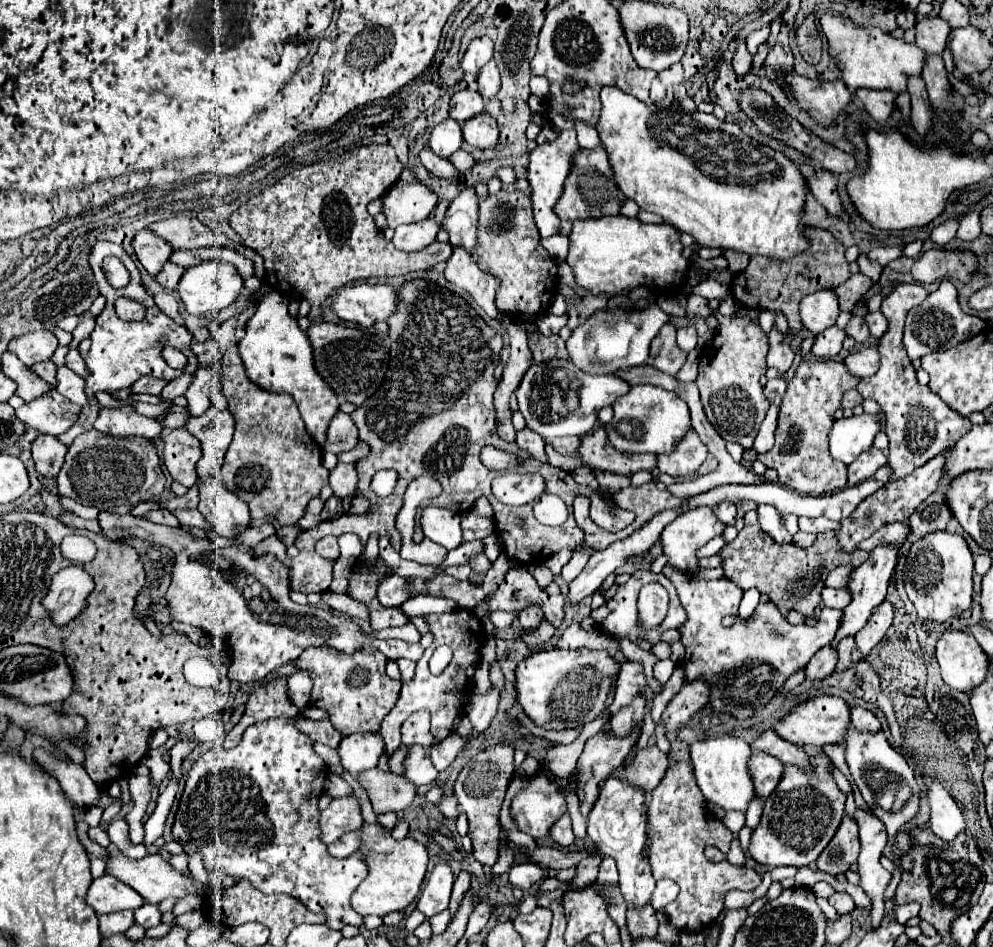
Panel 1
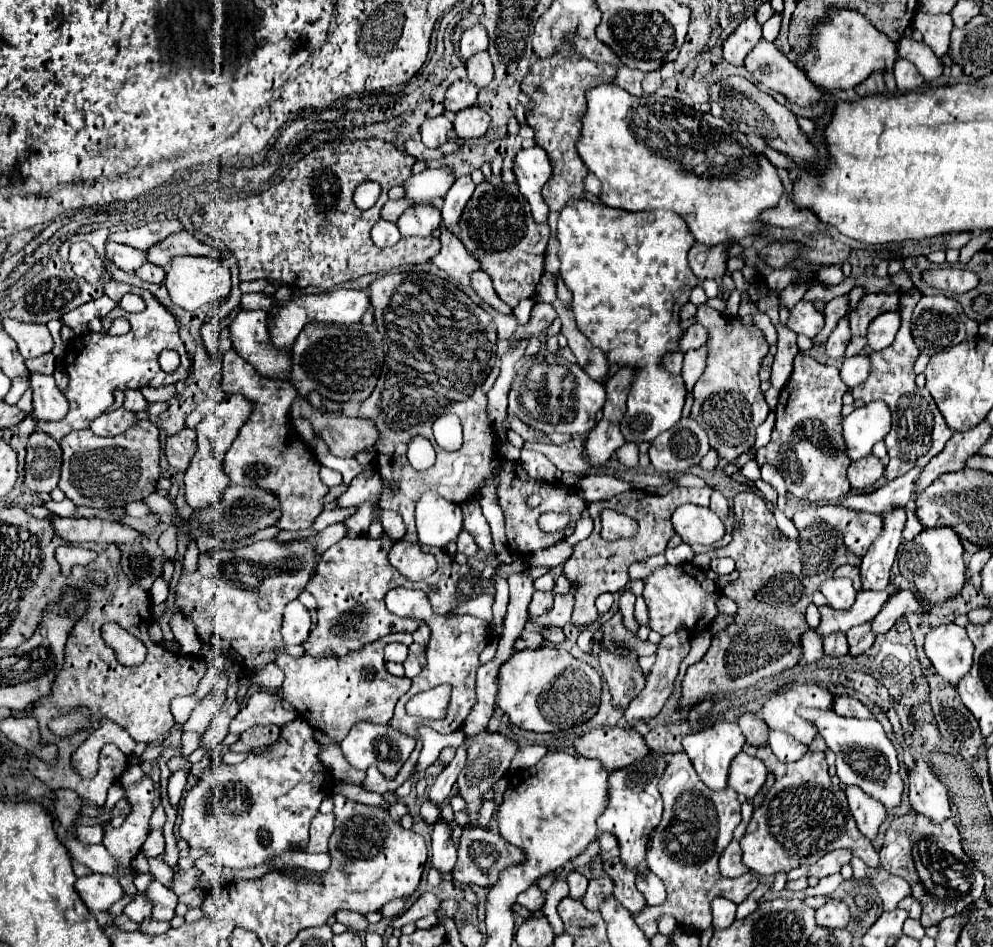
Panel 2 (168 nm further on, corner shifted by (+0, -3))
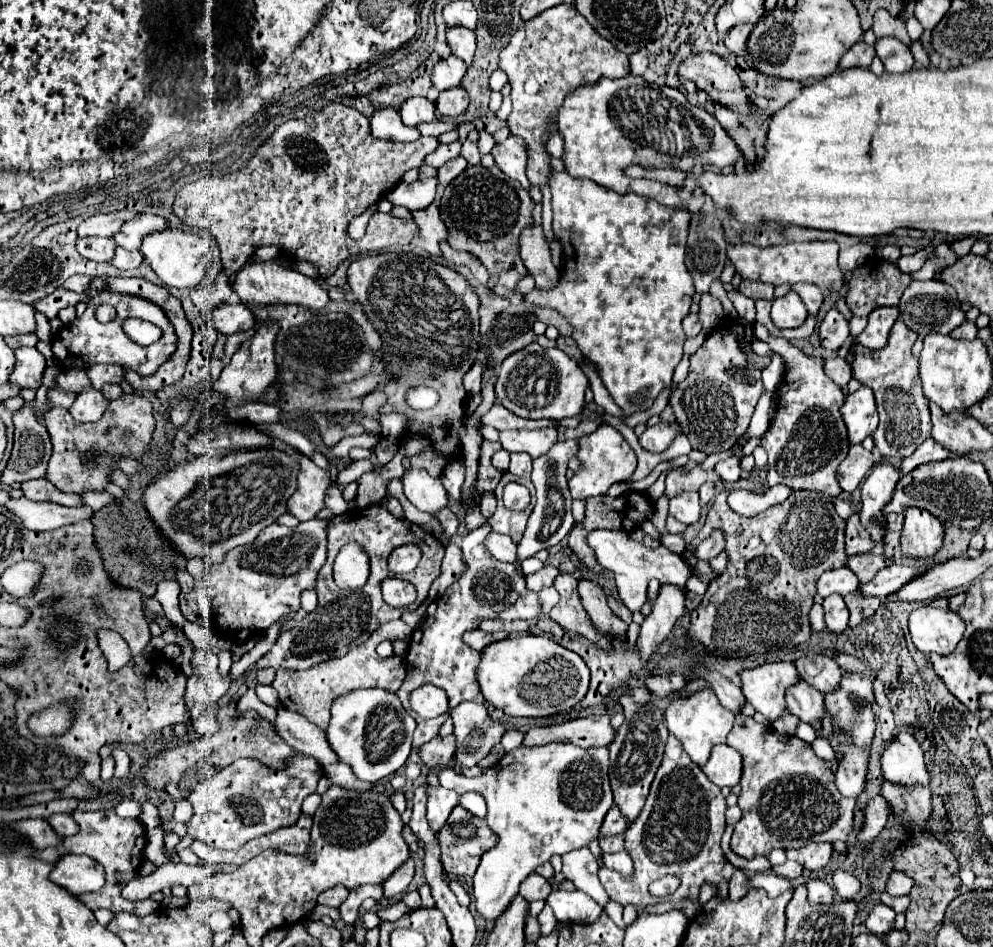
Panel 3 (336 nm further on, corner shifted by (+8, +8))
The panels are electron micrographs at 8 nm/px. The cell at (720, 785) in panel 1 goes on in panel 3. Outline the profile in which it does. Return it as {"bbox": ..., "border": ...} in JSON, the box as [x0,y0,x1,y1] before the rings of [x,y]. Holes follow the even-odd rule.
{"bbox":[664,690,734,766],"border":[[[700,690],[700,692],[696,692],[690,698],[678,698],[678,700],[674,700],[668,706],[664,718],[666,718],[668,732],[674,734],[682,742],[684,750],[688,752],[688,756],[698,766],[702,766],[702,764],[708,762],[712,746],[716,746],[720,742],[726,742],[726,736],[728,736],[728,732],[734,726],[734,714],[730,714],[730,710],[726,710],[718,702],[718,698],[716,698],[716,694],[712,690]]]}

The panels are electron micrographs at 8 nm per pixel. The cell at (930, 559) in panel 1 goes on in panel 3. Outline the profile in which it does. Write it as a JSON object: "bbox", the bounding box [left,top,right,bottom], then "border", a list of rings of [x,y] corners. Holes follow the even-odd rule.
{"bbox":[900,510,944,560],"border":[[[906,510],[900,548],[904,556],[916,560],[934,558],[944,544],[944,524],[926,510]]]}

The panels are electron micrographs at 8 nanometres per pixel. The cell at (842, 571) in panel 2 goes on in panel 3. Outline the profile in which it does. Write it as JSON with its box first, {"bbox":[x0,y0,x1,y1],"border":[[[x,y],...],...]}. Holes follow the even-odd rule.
{"bbox":[846,552,892,584],"border":[[[882,552],[856,554],[856,556],[850,556],[850,558],[846,560],[846,568],[850,568],[850,570],[858,576],[860,584],[870,582],[870,580],[876,576],[876,572],[878,572],[880,568],[890,566],[890,564],[892,564],[892,560],[886,558]]]}

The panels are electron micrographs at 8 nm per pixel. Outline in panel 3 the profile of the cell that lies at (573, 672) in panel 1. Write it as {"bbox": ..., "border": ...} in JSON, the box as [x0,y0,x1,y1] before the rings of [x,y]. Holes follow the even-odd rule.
{"bbox":[478,634,590,718],"border":[[[528,634],[528,636],[506,638],[490,644],[482,652],[482,662],[478,666],[478,684],[486,702],[496,706],[504,714],[540,718],[540,716],[566,712],[572,706],[576,706],[588,692],[590,670],[576,652],[566,650],[552,638]],[[524,682],[538,686],[538,692],[536,694],[530,692],[530,698],[526,698]]]}

